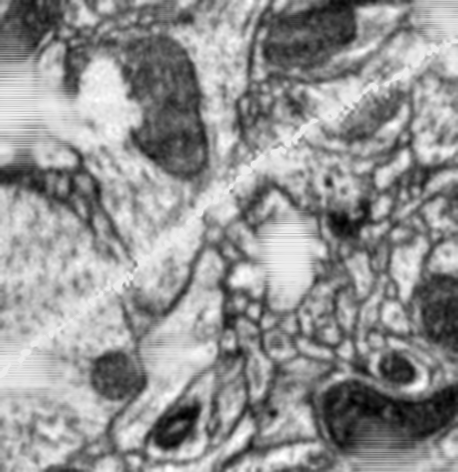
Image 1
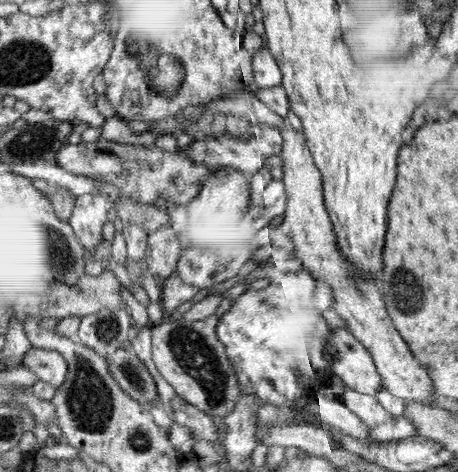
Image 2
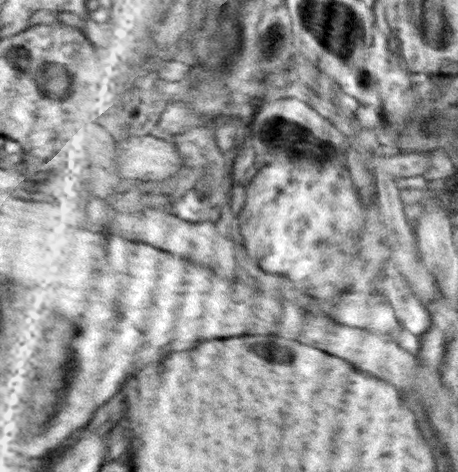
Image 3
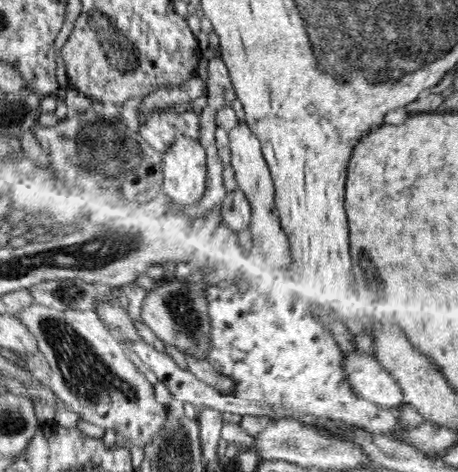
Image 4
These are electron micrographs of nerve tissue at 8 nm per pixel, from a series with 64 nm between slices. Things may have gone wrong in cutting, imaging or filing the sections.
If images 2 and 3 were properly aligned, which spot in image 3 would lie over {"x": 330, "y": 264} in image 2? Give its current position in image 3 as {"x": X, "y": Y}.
{"x": 251, "y": 286}

